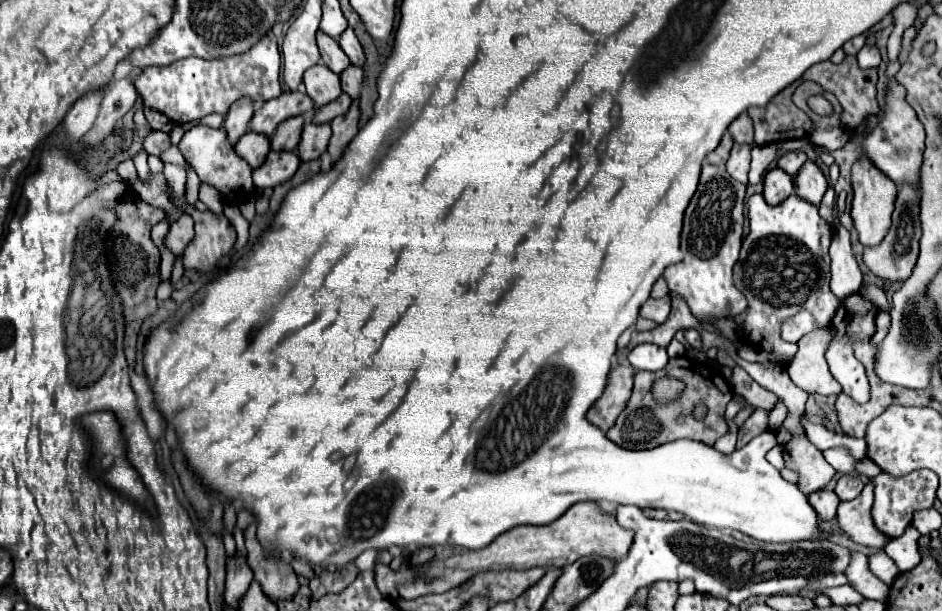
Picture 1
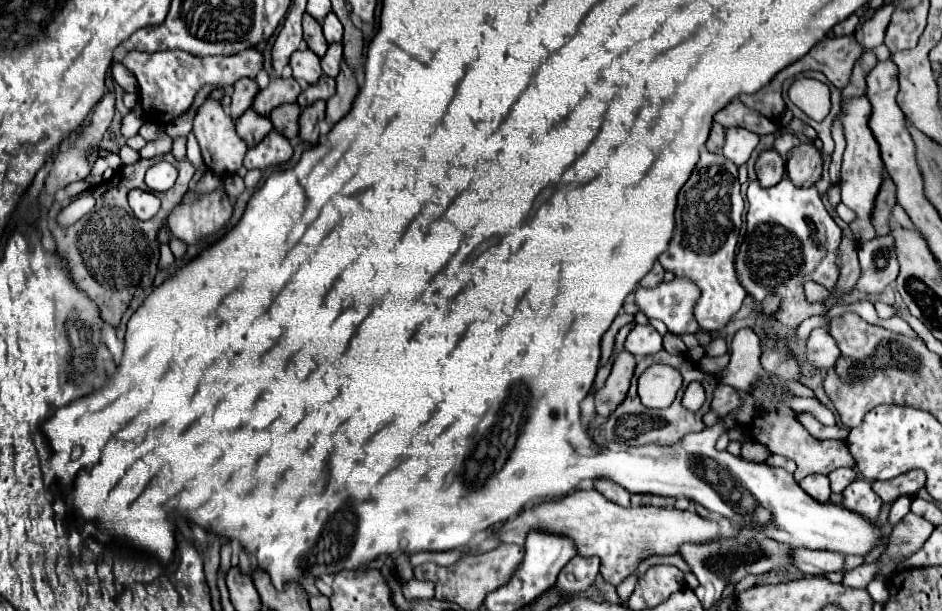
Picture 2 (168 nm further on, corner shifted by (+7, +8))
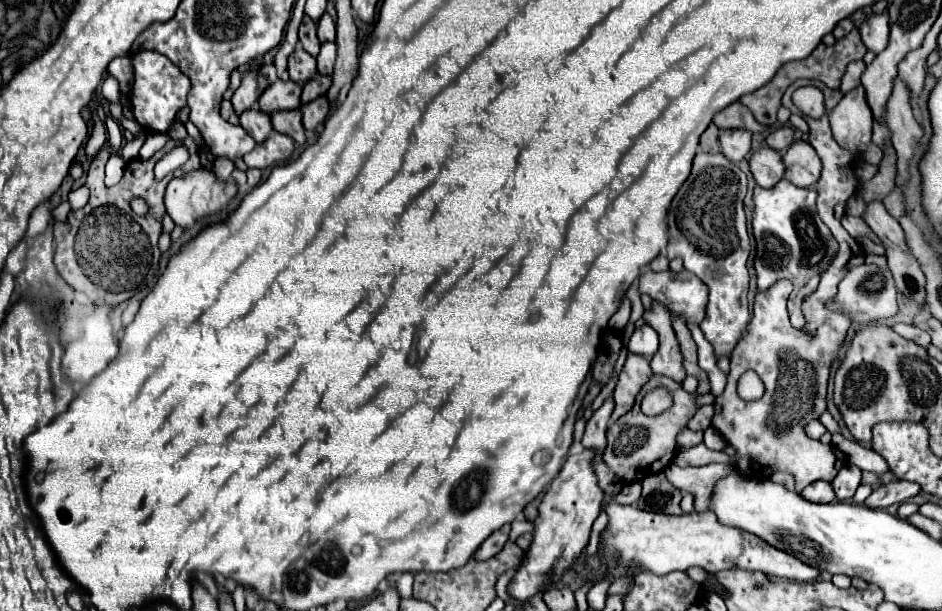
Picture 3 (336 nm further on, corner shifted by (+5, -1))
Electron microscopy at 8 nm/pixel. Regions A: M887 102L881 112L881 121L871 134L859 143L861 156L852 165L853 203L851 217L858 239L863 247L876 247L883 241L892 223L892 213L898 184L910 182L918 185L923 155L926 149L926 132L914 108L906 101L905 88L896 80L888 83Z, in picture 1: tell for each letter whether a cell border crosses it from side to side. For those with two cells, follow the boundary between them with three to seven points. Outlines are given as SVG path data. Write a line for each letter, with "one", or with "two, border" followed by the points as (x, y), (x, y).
A: two, border (860, 157), (865, 157), (897, 184)

